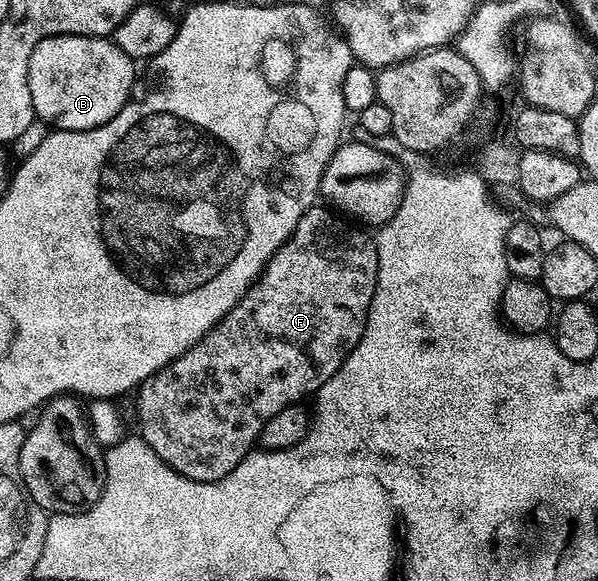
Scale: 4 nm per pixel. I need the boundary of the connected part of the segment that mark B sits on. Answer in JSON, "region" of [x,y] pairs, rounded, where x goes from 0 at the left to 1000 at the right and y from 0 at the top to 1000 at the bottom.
{"region":[[[87,60],[59,79],[50,98],[47,145],[60,200],[79,217],[102,225],[142,225],[164,220],[184,208],[219,170],[221,150],[227,138],[226,103],[197,84],[186,65],[152,60]]]}

